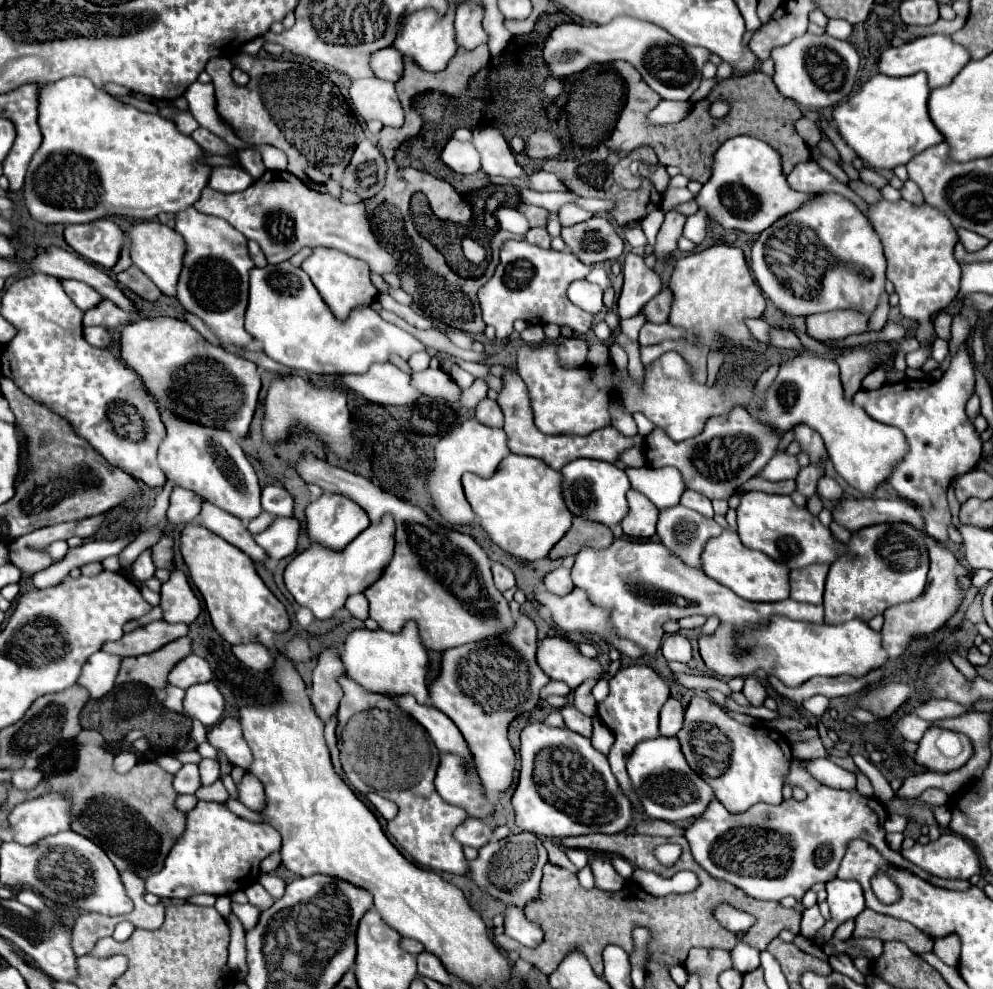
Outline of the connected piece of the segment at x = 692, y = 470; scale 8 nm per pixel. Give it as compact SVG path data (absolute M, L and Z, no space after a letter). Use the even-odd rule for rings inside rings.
M736 406L728 414L708 418L704 430L684 442L672 442L664 430L654 428L644 438L642 450L648 468L678 468L686 490L696 490L710 500L728 500L738 486L762 472L762 468L774 456L778 440L778 432L754 422L742 406Z

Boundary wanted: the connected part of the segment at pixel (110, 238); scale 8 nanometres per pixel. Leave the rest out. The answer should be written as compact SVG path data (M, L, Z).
M108 218L86 224L68 224L64 228L64 238L80 256L106 270L114 268L124 244L124 232Z

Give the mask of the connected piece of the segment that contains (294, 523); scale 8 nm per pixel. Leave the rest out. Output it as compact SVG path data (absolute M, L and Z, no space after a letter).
M276 518L268 530L256 534L256 544L264 548L270 560L280 560L296 550L300 524L296 518Z

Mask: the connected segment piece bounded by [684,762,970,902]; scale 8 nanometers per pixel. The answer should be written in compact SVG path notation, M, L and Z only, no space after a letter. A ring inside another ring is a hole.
M794 762L784 782L792 782L792 786L804 788L806 800L796 802L792 798L778 806L756 804L742 814L730 814L718 800L712 800L704 814L684 828L684 838L692 848L694 860L708 874L742 888L754 898L780 900L784 896L794 896L800 902L812 884L828 882L836 876L846 844L854 838L862 838L870 842L884 858L894 862L894 866L910 870L938 888L970 888L968 880L936 878L908 862L900 852L890 850L884 840L886 832L880 826L880 818L874 812L870 798L864 798L858 792L828 788L814 780L802 766L794 766ZM746 828L750 834L746 834Z

